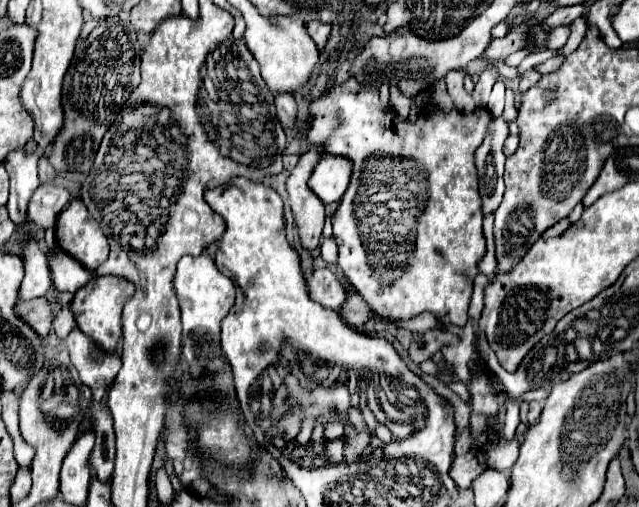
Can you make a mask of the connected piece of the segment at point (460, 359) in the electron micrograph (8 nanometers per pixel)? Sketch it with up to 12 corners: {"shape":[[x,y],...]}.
{"shape":[[469,321],[459,335],[459,343],[443,345],[443,357],[467,386],[473,357],[475,329]]}

